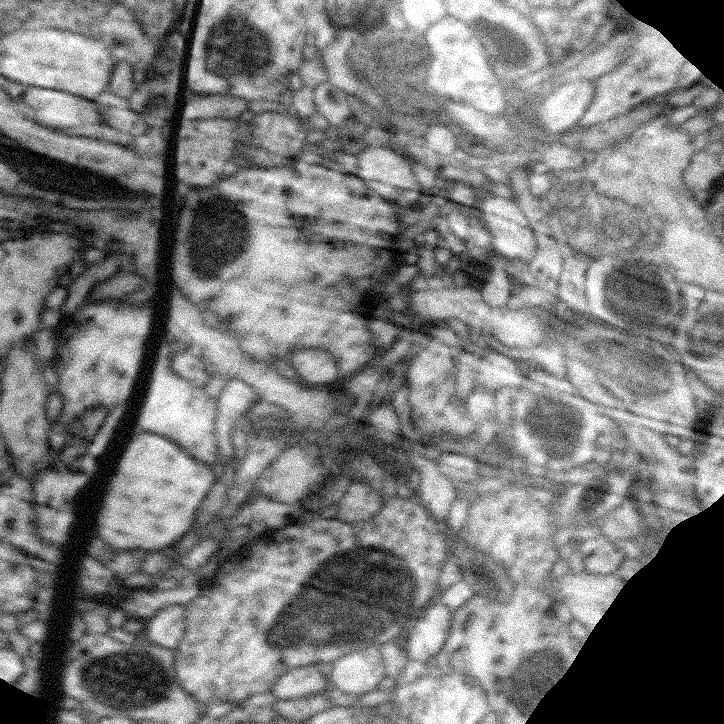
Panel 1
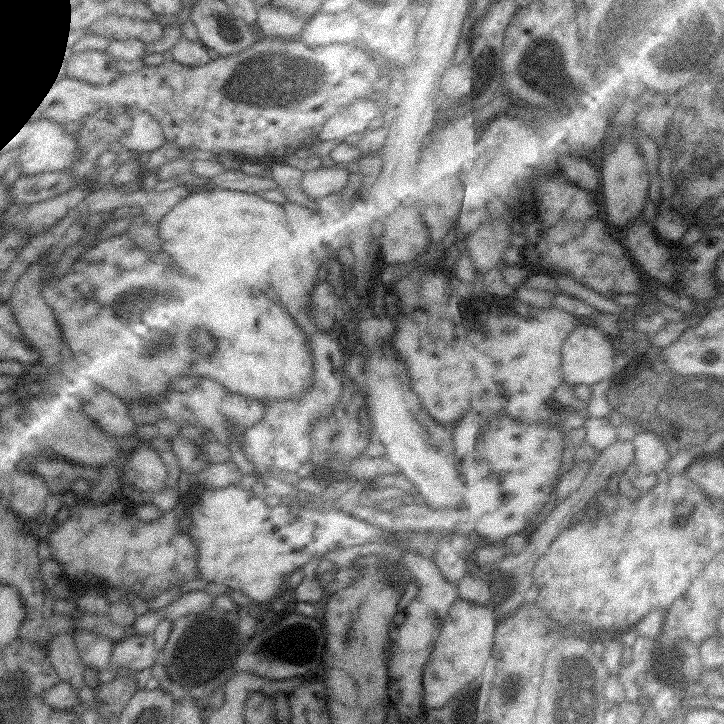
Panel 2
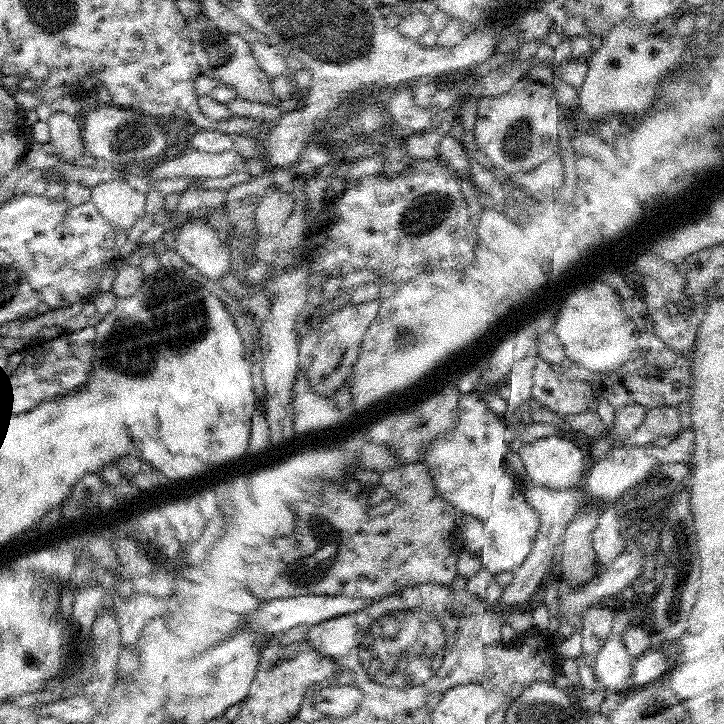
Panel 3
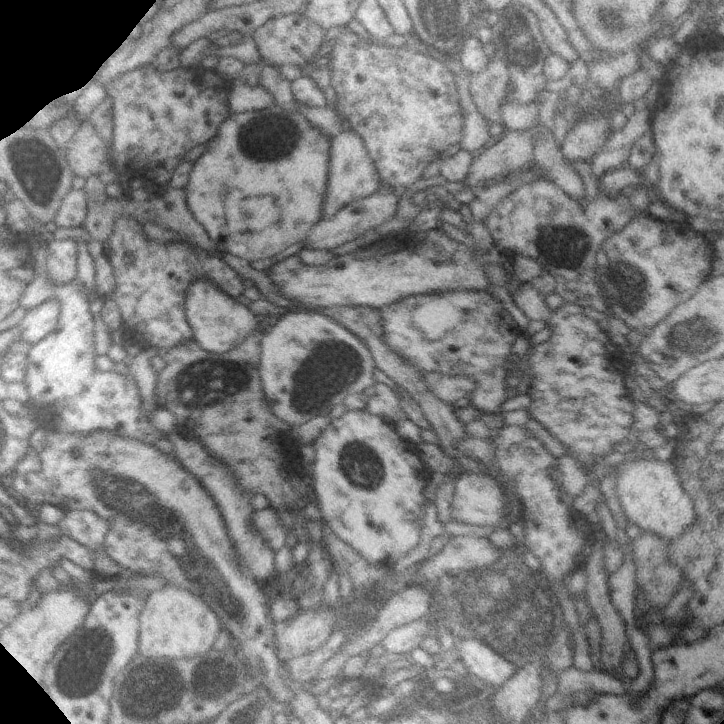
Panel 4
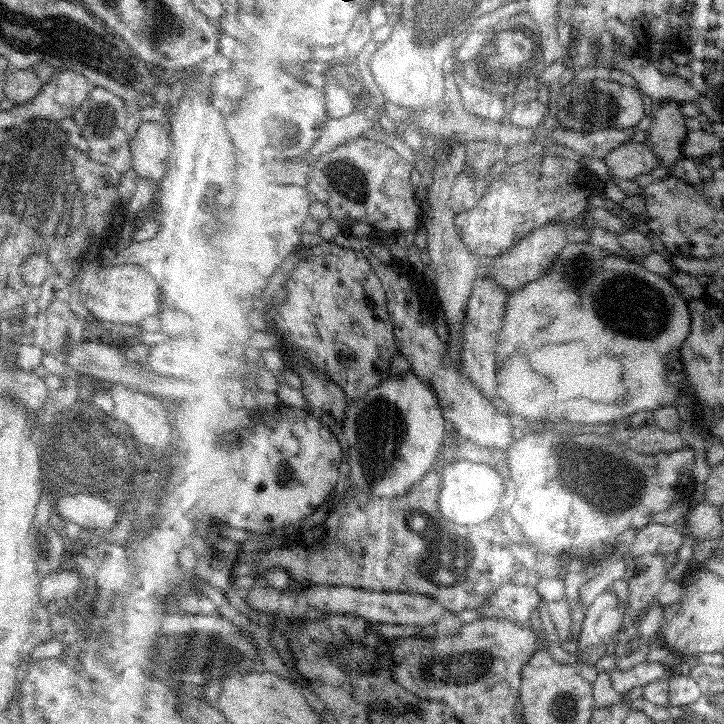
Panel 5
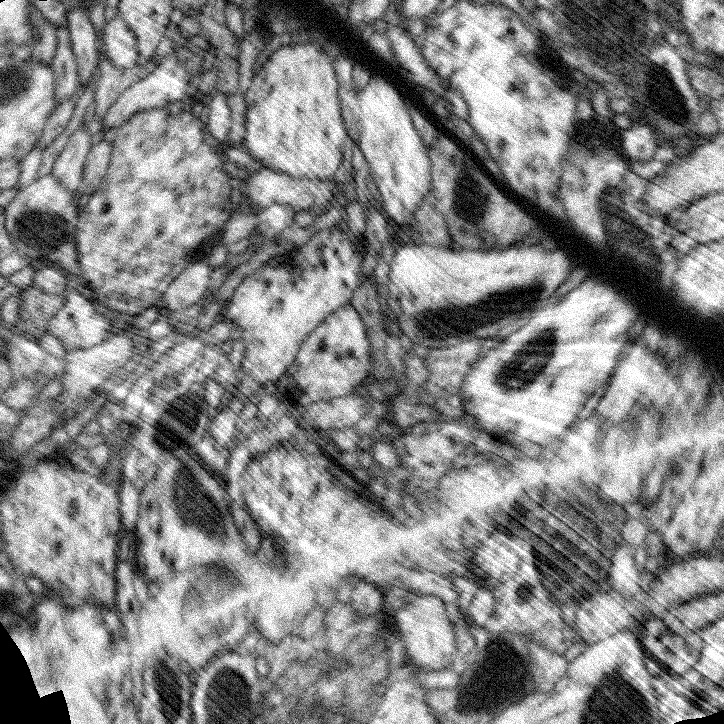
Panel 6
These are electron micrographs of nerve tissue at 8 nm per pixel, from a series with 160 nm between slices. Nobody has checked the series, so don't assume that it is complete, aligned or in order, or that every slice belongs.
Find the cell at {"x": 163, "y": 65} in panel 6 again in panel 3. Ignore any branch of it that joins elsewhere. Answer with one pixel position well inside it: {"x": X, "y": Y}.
{"x": 65, "y": 137}

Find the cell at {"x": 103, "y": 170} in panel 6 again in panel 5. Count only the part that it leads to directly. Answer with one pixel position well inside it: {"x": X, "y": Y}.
{"x": 628, "y": 163}

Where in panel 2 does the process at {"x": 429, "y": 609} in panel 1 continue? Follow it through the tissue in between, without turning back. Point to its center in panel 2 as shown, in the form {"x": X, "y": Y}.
{"x": 272, "y": 23}

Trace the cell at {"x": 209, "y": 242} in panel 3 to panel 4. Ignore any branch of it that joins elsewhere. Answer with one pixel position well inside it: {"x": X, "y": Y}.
{"x": 351, "y": 178}

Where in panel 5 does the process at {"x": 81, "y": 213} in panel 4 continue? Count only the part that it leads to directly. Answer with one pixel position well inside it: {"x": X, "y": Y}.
{"x": 704, "y": 520}

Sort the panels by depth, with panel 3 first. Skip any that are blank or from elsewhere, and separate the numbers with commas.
3, 5, 4, 6, 2, 1

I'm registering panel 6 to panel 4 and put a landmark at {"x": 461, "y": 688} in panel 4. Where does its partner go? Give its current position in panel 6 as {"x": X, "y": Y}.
{"x": 666, "y": 537}

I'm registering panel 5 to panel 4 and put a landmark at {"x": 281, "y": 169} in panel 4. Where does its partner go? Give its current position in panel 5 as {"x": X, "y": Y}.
{"x": 578, "y": 314}

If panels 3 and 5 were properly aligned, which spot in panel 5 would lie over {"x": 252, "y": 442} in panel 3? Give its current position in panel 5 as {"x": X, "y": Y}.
{"x": 497, "y": 388}

